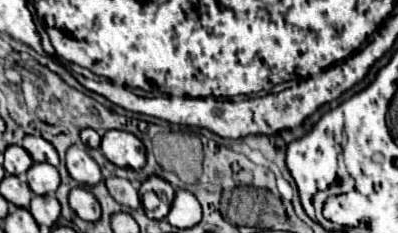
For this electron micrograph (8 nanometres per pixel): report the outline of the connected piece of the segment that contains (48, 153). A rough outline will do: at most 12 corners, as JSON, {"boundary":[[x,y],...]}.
{"boundary":[[24,136],[34,162],[58,166],[56,148],[42,136]]}

